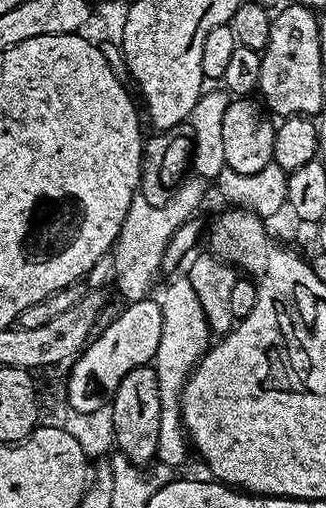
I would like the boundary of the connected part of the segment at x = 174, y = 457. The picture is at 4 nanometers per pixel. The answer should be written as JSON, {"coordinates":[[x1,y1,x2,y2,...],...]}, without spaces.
{"coordinates":[[187,277,179,278,173,279,175,281,166,287,159,299,163,311,163,330,159,351,153,360,160,393,159,447,156,460,174,469,180,468,187,459,187,451,189,452,181,424,182,387,211,344,211,330,193,286]]}

